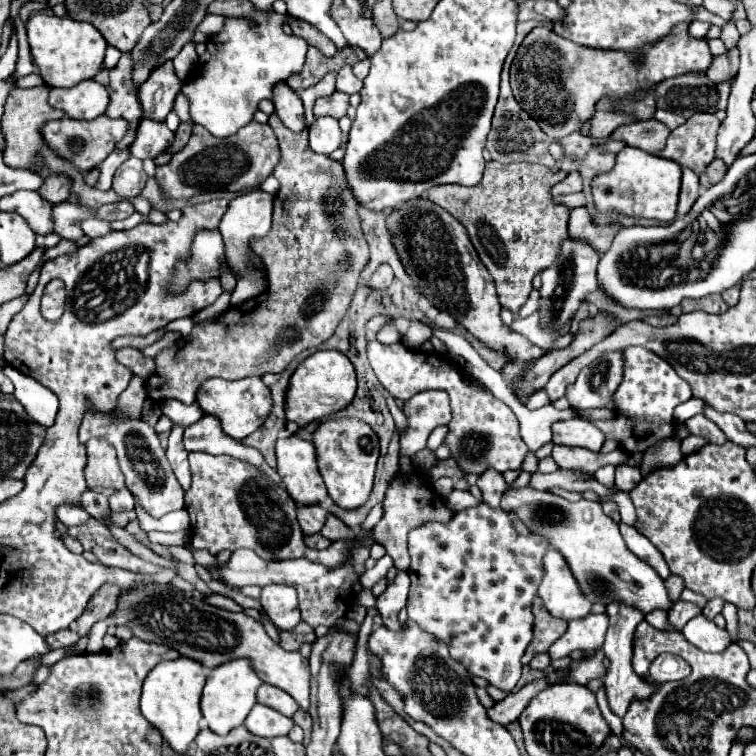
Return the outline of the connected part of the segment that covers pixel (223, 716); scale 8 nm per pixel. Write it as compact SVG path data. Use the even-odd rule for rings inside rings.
M231 660L221 664L219 668L213 668L207 676L207 682L201 694L201 712L203 712L203 718L207 720L207 726L215 734L227 734L235 726L241 726L257 702L255 694L259 686L261 686L261 680L255 674L255 670L251 670L247 660Z

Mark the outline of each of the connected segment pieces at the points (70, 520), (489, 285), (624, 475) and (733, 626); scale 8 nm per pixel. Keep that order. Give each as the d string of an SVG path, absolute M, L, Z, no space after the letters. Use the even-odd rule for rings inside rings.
M63 504L63 506L57 508L57 518L59 518L65 526L79 526L79 524L83 524L85 520L89 520L89 514L87 514L83 508Z
M415 198L399 204L387 216L387 230L391 232L391 242L405 266L405 272L435 308L449 312L483 344L495 350L505 350L511 358L531 362L545 354L545 350L533 346L525 336L513 332L501 322L501 304L497 300L493 278L481 264L467 228L447 210L431 200Z
M617 466L617 472L615 472L615 486L621 490L621 492L631 492L639 482L643 480L641 472L635 470L635 466Z
M729 602L725 603L722 614L726 620L726 630L736 641L739 639L739 627L737 620L737 607Z

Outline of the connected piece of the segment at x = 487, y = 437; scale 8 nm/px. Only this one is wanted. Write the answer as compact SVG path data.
M377 340L369 342L369 362L379 378L381 386L397 400L407 402L411 396L423 390L445 390L451 400L453 418L449 422L449 432L445 436L445 444L451 450L451 458L465 474L483 474L485 470L493 468L497 472L505 470L521 470L521 464L529 452L525 442L519 434L519 422L511 408L497 400L485 384L473 384L471 380L465 382L465 374L451 366L447 354L427 352L427 360L423 352L411 350L401 342L383 346Z

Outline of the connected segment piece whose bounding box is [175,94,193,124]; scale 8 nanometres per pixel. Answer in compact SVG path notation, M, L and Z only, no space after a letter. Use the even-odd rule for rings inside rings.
M179 94L177 100L175 100L175 112L177 112L177 116L181 118L181 122L193 124L193 120L191 120L191 116L189 116L189 110L187 110L187 98L183 98L181 94Z

